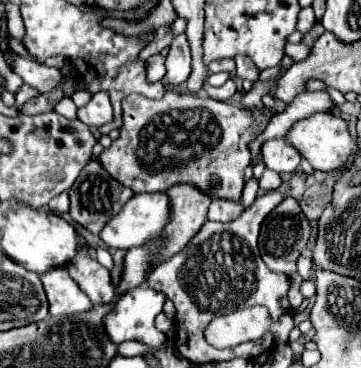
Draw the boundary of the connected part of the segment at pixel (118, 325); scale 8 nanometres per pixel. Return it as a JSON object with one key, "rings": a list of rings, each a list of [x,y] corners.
{"rings":[[[141,285],[137,289],[131,289],[129,293],[121,295],[115,309],[105,317],[105,329],[107,329],[109,339],[113,339],[113,343],[117,343],[117,345],[123,341],[139,339],[139,341],[145,341],[153,349],[159,349],[165,343],[165,335],[155,329],[153,319],[163,311],[163,305],[165,305],[165,295],[151,289],[149,285]]]}

